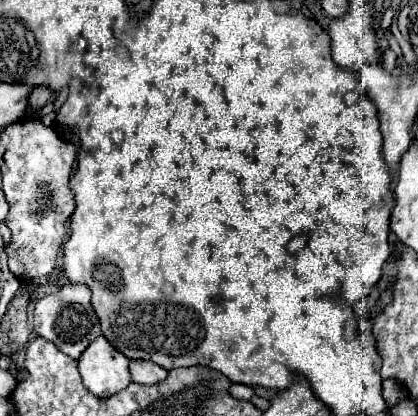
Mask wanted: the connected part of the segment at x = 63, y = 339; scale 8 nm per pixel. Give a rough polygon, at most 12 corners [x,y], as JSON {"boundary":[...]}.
{"boundary":[[89,288],[35,306],[35,334],[79,358],[101,334]]}

